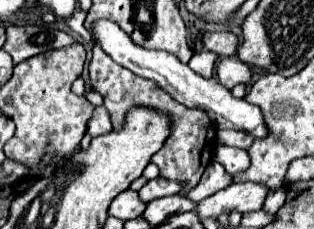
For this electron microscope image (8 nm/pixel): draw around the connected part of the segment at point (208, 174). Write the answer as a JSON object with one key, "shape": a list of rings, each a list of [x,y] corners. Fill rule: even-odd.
{"shape":[[[210,163],[200,179],[200,183],[196,187],[192,187],[186,197],[194,203],[200,203],[202,199],[206,199],[208,195],[214,195],[216,191],[224,189],[230,185],[230,175],[224,171],[224,167],[220,163]]]}

